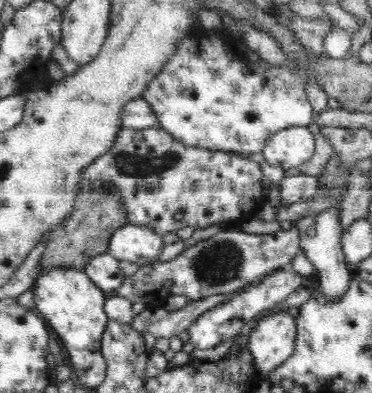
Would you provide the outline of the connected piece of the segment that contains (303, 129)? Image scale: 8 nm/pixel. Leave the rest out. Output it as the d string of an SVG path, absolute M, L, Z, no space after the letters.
M293 126L275 132L261 150L264 160L284 171L298 167L314 154L316 134L310 126Z

